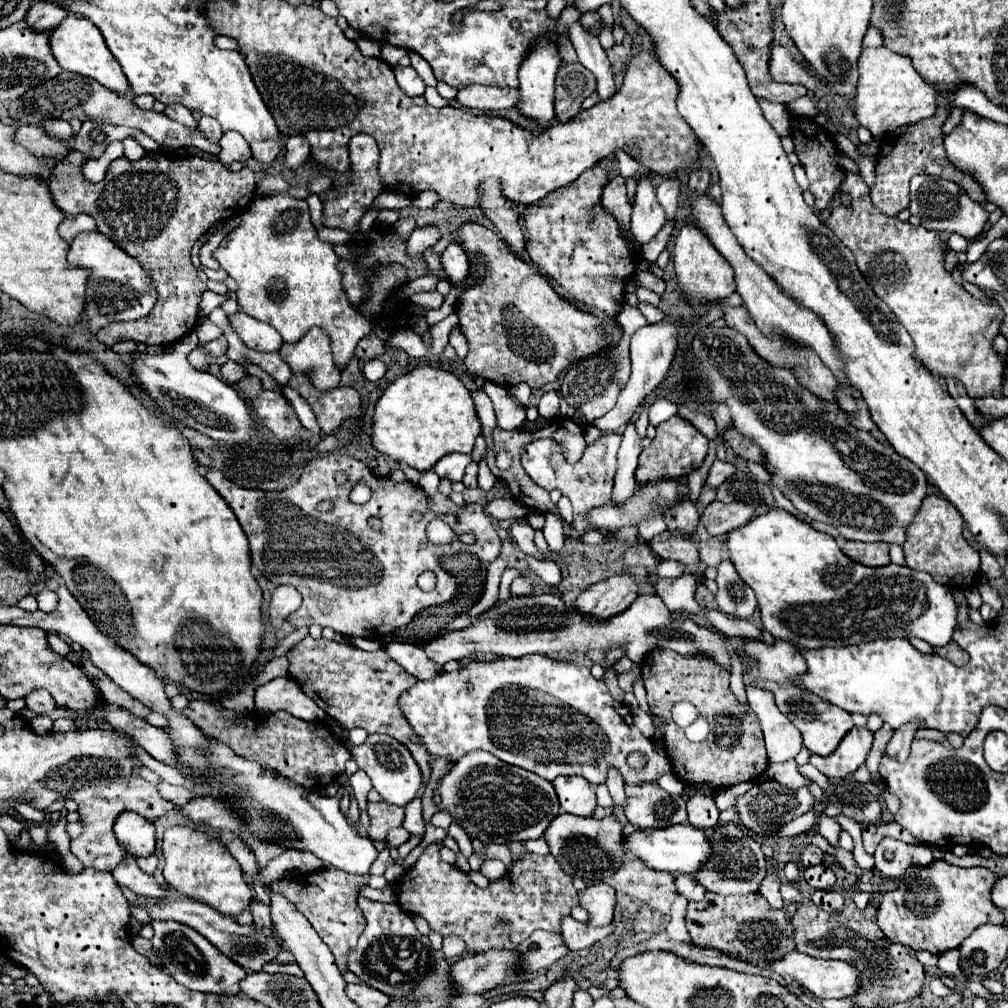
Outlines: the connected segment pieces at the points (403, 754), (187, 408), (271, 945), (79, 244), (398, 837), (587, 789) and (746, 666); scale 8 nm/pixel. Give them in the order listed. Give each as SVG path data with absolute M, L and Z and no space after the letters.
M369 735L367 741L361 747L353 745L353 759L357 761L359 769L363 769L371 783L373 789L387 801L393 805L407 805L411 799L417 797L421 785L423 785L423 775L419 765L415 763L413 755L409 753L407 747L403 747L397 739L389 737L389 735Z
M187 333L179 341L171 345L171 351L163 353L133 353L131 357L131 377L137 381L137 385L157 403L157 407L177 419L179 423L211 437L217 441L227 443L243 443L251 441L255 437L253 429L255 423L251 419L249 405L237 395L237 391L221 381L219 377L197 371L187 356L198 345L196 333Z
M177 897L173 901L167 901L167 899L141 899L139 905L149 905L149 915L151 919L173 919L173 921L179 921L179 923L185 923L189 927L193 927L195 931L199 931L205 939L209 939L221 953L225 953L227 957L231 957L235 963L243 965L243 967L249 967L253 971L261 971L261 967L269 961L275 959L277 955L277 947L281 943L277 943L277 935L273 931L267 931L267 929L261 929L261 931L255 931L255 927L241 927L233 921L233 917L227 917L227 915L221 915L219 911L215 911L213 907L201 903L201 901L195 901L195 899L189 899L189 897Z
M99 231L79 233L69 247L67 261L73 267L81 267L89 271L83 317L93 333L107 327L111 321L131 321L145 317L153 309L157 297L155 297L155 289L151 289L149 285L147 273L133 257L123 253L113 241L107 241Z
M403 827L391 829L391 833L387 833L387 847L399 847L409 837L411 837L411 833L407 833L407 829L403 829Z
M557 777L551 781L557 795L561 809L571 815L591 817L597 807L595 787L583 777Z
M741 639L743 643L743 653L735 651L741 665L743 665L743 681L747 685L757 685L759 689L773 691L777 707L781 709L783 715L801 731L803 745L815 753L815 755L831 755L845 733L853 727L851 715L829 701L823 701L821 697L815 697L813 693L807 693L805 689L799 689L793 683L793 677L805 671L803 657L797 653L797 649L781 639L775 639L773 645L767 645L765 641L753 641L753 639Z

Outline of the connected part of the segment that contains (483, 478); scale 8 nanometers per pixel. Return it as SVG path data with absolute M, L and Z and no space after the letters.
M485 457L479 461L479 487L483 489L483 491L489 491L493 485L495 485L495 477L493 477L493 473L489 471L489 467L487 467L487 461L485 461Z

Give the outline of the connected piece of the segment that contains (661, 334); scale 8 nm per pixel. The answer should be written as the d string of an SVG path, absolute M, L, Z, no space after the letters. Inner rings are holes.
M667 317L667 321L639 327L633 333L633 337L631 337L631 365L633 365L633 375L629 377L627 385L621 389L621 395L619 395L617 405L609 413L605 413L603 417L599 417L593 423L601 433L615 433L621 427L625 427L635 417L635 413L639 411L639 407L643 405L643 399L663 381L663 377L667 375L667 371L671 367L673 355L677 351L679 325L681 325L681 321Z

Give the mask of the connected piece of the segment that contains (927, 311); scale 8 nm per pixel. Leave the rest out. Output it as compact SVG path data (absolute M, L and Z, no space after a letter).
M845 171L840 184L840 192L851 197L851 207L839 205L831 211L831 219L827 227L849 247L855 255L857 267L873 287L875 295L879 295L889 309L895 313L897 321L909 331L915 343L915 357L917 361L929 369L929 373L937 373L939 377L947 379L953 377L961 381L971 399L985 399L989 395L999 397L1001 391L1001 377L1005 369L1005 361L993 351L993 339L999 333L999 321L1003 319L1003 311L997 303L987 305L959 287L951 275L943 267L943 251L941 251L941 237L935 231L925 229L923 225L913 227L911 223L903 223L897 217L887 217L877 207L873 207L869 197L869 187L861 179L859 173Z

